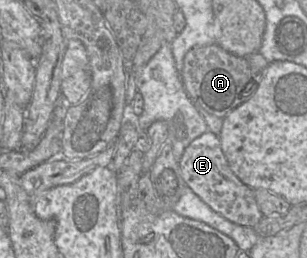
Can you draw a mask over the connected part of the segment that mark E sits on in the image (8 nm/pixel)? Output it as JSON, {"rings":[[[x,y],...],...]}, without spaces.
{"rings":[[[211,131],[194,139],[186,147],[179,160],[179,168],[186,185],[212,210],[227,220],[254,228],[263,218],[254,198],[254,190],[233,173],[222,151],[219,137]]]}

